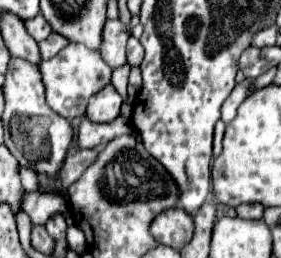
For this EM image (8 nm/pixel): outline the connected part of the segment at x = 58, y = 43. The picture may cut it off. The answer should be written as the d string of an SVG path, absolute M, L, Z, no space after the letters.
M52 32L46 40L38 42L38 48L40 48L40 56L42 56L42 60L52 58L52 56L54 56L54 54L58 54L66 44L68 44L68 40L66 40L66 38L62 38L62 36L58 36L58 34L54 34L54 32Z

